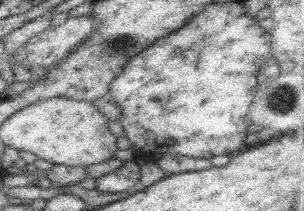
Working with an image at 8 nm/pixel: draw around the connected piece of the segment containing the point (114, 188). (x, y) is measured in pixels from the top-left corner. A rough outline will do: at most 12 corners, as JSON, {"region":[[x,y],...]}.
{"region":[[127,160],[97,181],[103,193],[132,192],[140,185],[139,165]]}

